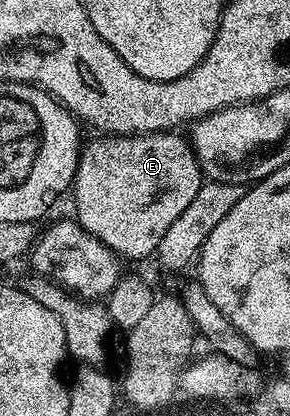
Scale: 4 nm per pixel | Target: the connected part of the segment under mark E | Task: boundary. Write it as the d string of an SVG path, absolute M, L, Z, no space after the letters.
M169 131L94 138L98 139L81 148L74 174L76 221L123 260L153 256L172 221L203 185L204 172L194 149L183 136Z

